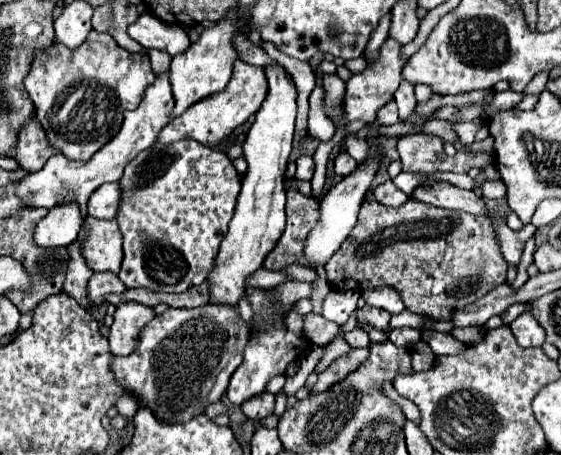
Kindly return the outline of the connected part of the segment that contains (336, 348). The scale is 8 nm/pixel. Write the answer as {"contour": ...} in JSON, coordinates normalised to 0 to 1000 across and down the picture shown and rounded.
{"contour":[[[597,743],[594,752],[586,752],[583,760],[579,760],[579,778],[572,782],[572,791],[565,796],[565,804],[561,804],[561,818],[565,822],[572,822],[583,804],[586,804],[586,796],[594,796],[601,782],[608,782],[608,778],[619,778],[626,765],[619,760],[619,752],[611,747],[611,743]]]}

